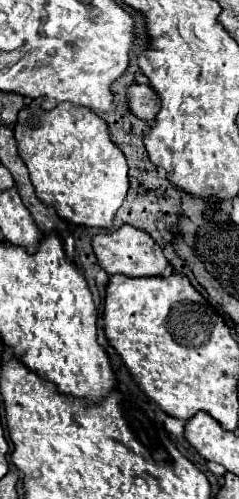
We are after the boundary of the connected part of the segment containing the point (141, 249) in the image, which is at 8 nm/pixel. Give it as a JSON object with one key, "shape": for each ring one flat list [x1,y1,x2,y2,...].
{"shape":[[123,224,113,234,97,234,93,236,91,244,99,264,107,270,107,274,125,274,131,278,139,278,139,276,159,276,167,268,167,260,157,242,151,238,151,234,131,224]]}

